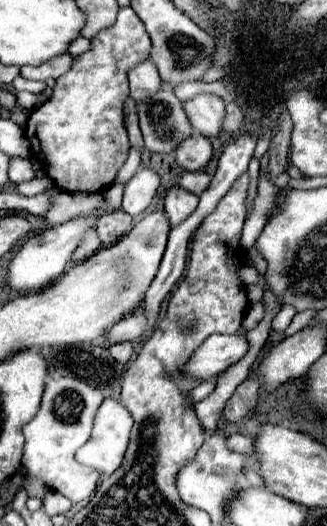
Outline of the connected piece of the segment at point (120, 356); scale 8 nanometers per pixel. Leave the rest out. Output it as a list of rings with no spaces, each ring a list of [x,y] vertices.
[[[119,342],[119,344],[113,344],[111,348],[109,348],[109,352],[111,352],[111,356],[117,362],[129,362],[131,360],[131,356],[133,356],[133,344],[131,342]]]

